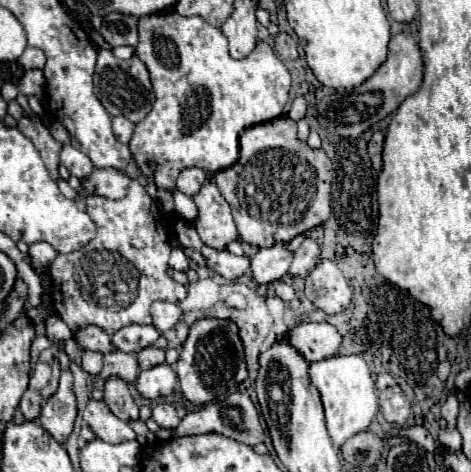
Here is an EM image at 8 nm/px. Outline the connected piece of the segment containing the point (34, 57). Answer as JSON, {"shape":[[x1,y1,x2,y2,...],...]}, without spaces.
{"shape":[[27,47,23,51,23,55,19,57,19,63,23,65,23,69,43,69,43,65,45,65,45,53,41,49]]}

